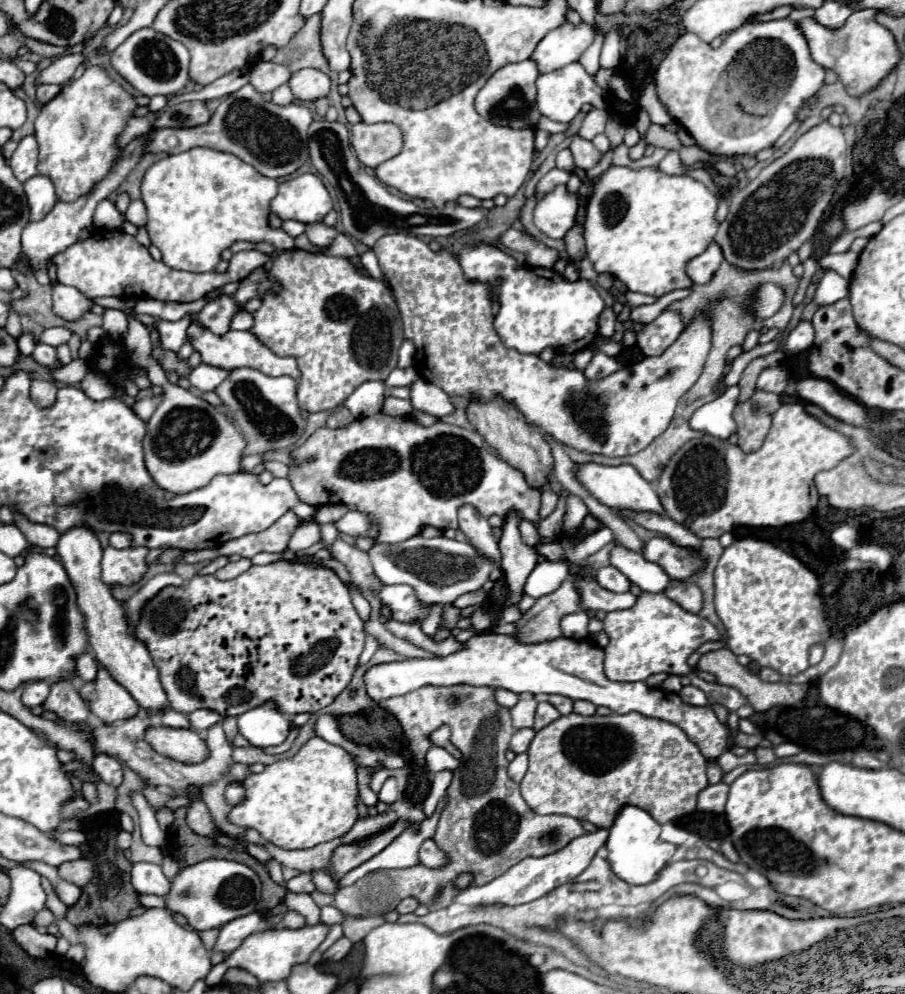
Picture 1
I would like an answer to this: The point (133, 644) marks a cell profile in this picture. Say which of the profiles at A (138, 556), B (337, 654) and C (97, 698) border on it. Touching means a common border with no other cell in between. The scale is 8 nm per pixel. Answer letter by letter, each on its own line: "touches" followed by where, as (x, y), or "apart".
A: touches (100, 572)
B: touches (153, 663)
C: touches (123, 686)

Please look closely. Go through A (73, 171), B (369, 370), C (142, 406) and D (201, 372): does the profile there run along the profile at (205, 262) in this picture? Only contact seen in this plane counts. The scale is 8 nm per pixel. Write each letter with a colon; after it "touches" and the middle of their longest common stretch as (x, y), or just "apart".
A: apart
B: touches (286, 249)
C: apart
D: apart

